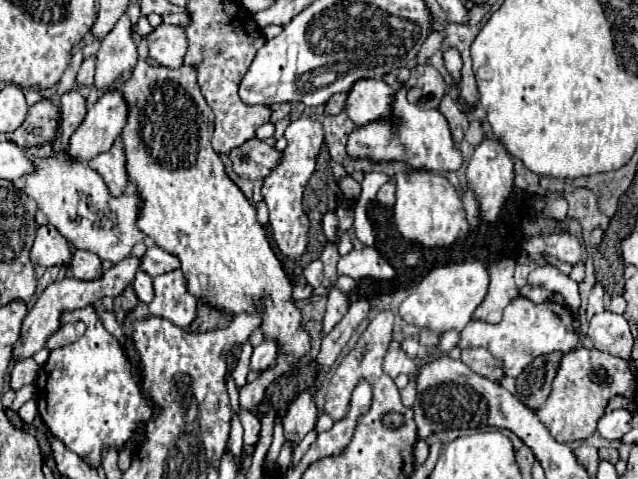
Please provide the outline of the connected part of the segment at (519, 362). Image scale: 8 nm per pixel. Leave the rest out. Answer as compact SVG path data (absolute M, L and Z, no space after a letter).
M515 297L505 307L503 319L499 325L469 321L467 327L461 331L459 345L461 349L471 349L471 347L489 349L495 357L503 361L505 375L517 377L537 355L549 355L555 351L561 351L561 353L573 351L579 345L579 333L581 333L579 313L569 311L569 307L559 305L555 301L545 301L537 305L525 297Z

